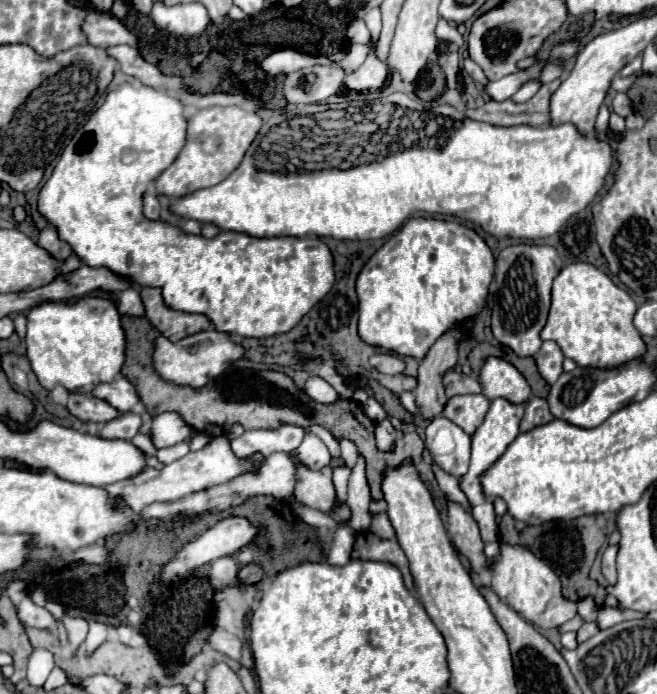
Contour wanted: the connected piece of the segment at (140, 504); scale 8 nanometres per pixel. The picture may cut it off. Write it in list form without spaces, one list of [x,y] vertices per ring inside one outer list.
[[[216,437],[210,445],[202,447],[200,451],[192,451],[188,455],[184,455],[178,461],[172,461],[168,465],[164,465],[162,469],[154,469],[154,467],[144,467],[144,471],[140,471],[140,475],[134,475],[132,479],[124,479],[120,483],[112,483],[106,487],[106,491],[116,497],[120,495],[124,499],[124,505],[132,507],[134,511],[142,511],[144,507],[148,507],[154,501],[166,503],[166,501],[176,501],[182,499],[194,491],[212,487],[212,485],[220,485],[220,483],[228,483],[230,479],[244,475],[244,473],[252,473],[258,471],[264,465],[264,455],[260,453],[252,453],[250,457],[236,457],[230,449],[230,441],[228,437]]]

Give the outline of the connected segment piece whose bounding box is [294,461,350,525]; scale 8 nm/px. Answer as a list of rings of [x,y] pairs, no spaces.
[[[296,461],[296,487],[294,495],[300,503],[306,503],[312,509],[318,509],[330,515],[338,525],[350,521],[350,507],[346,503],[338,505],[336,489],[332,483],[332,469],[322,467],[318,471]]]

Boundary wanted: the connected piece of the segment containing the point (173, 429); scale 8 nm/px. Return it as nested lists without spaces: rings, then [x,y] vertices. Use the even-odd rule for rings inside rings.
[[[162,413],[162,415],[154,417],[152,427],[150,427],[152,443],[158,449],[186,441],[190,431],[192,431],[192,427],[188,427],[176,413]]]

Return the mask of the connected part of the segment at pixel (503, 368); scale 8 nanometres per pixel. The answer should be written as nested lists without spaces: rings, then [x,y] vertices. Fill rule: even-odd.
[[[488,357],[480,369],[482,395],[492,399],[504,397],[512,403],[524,403],[530,397],[530,387],[526,379],[502,357]]]

